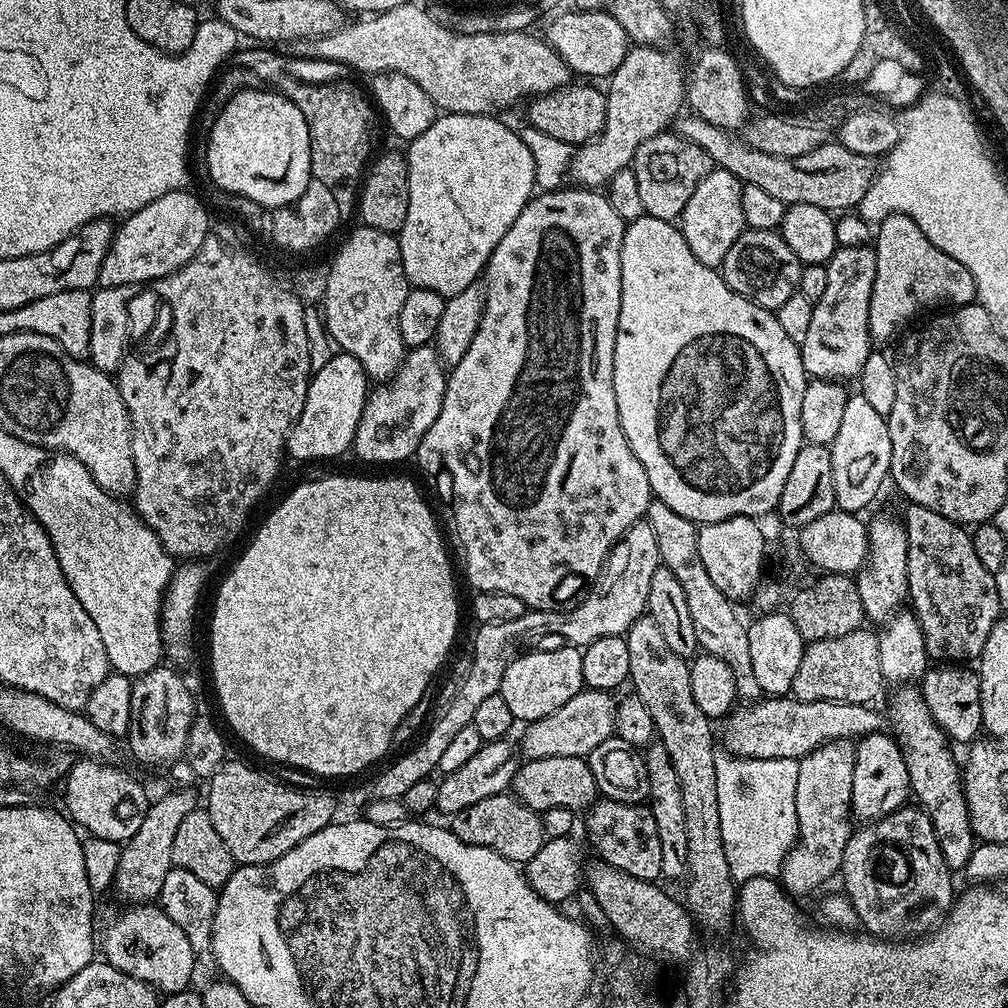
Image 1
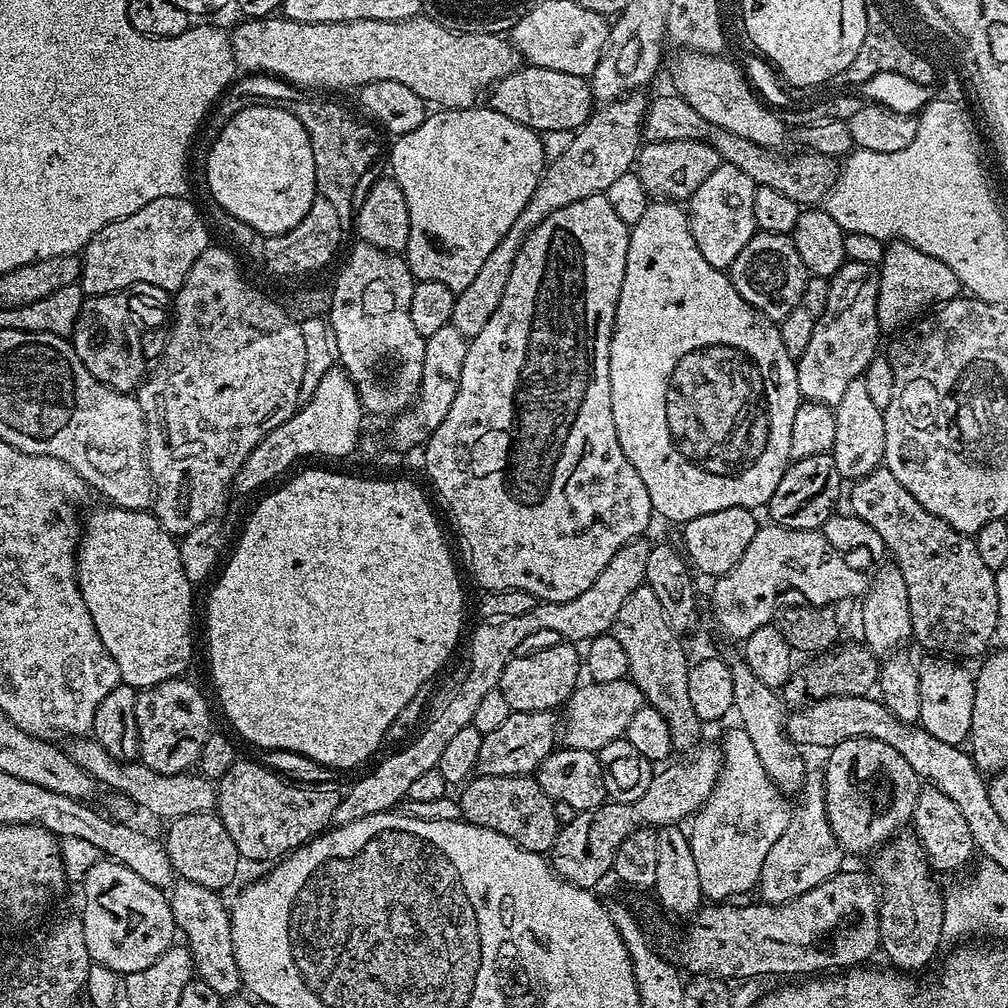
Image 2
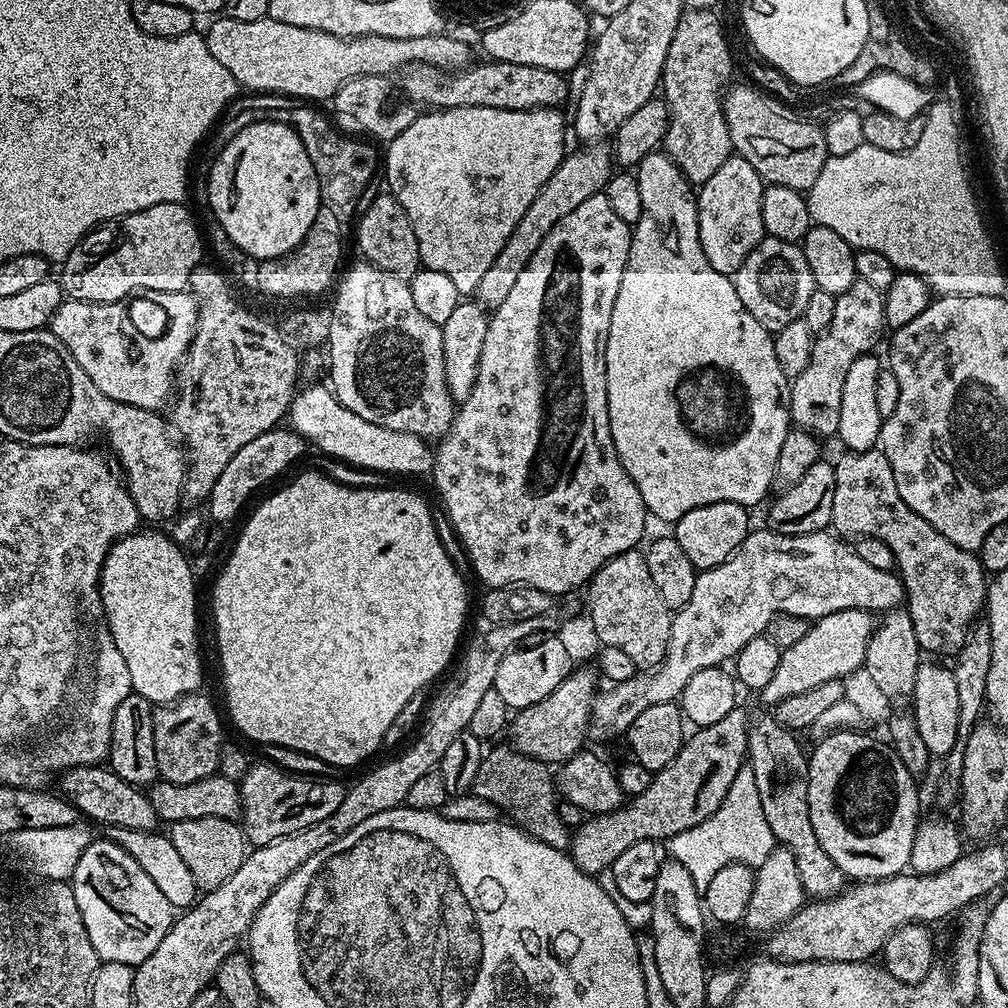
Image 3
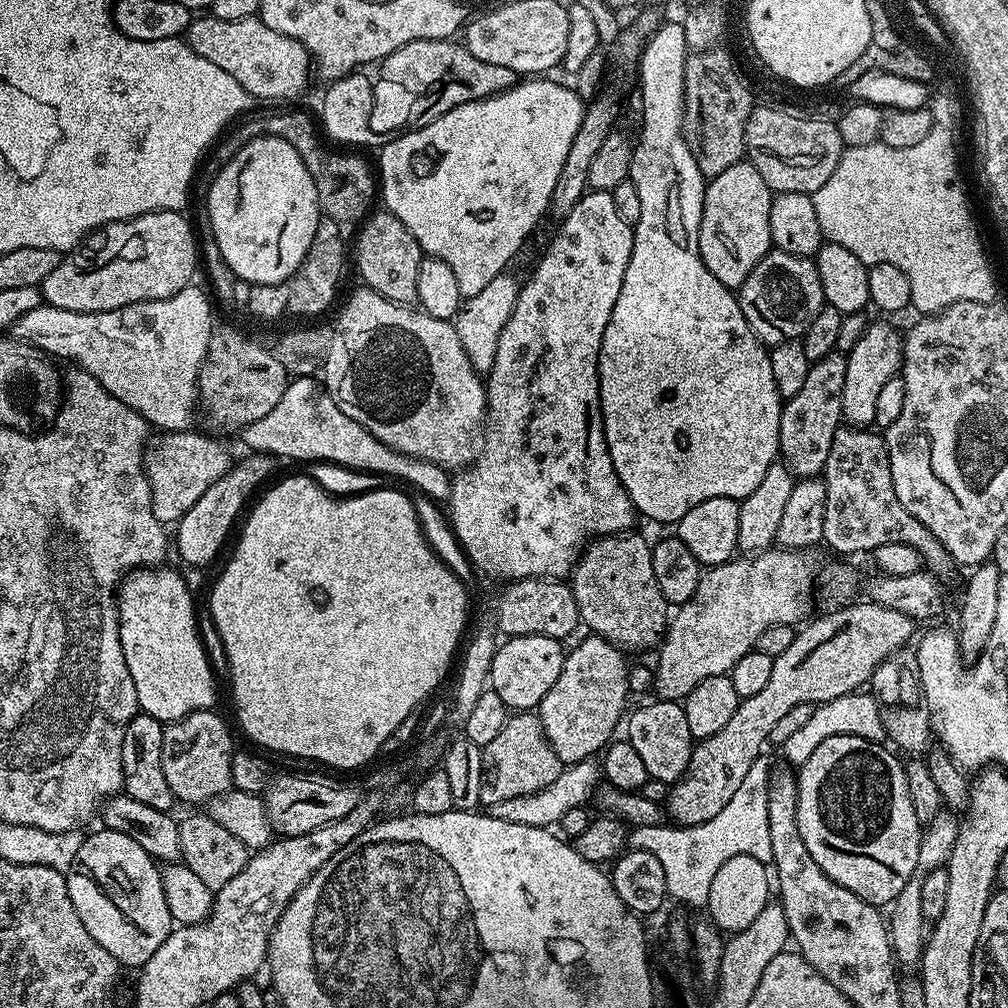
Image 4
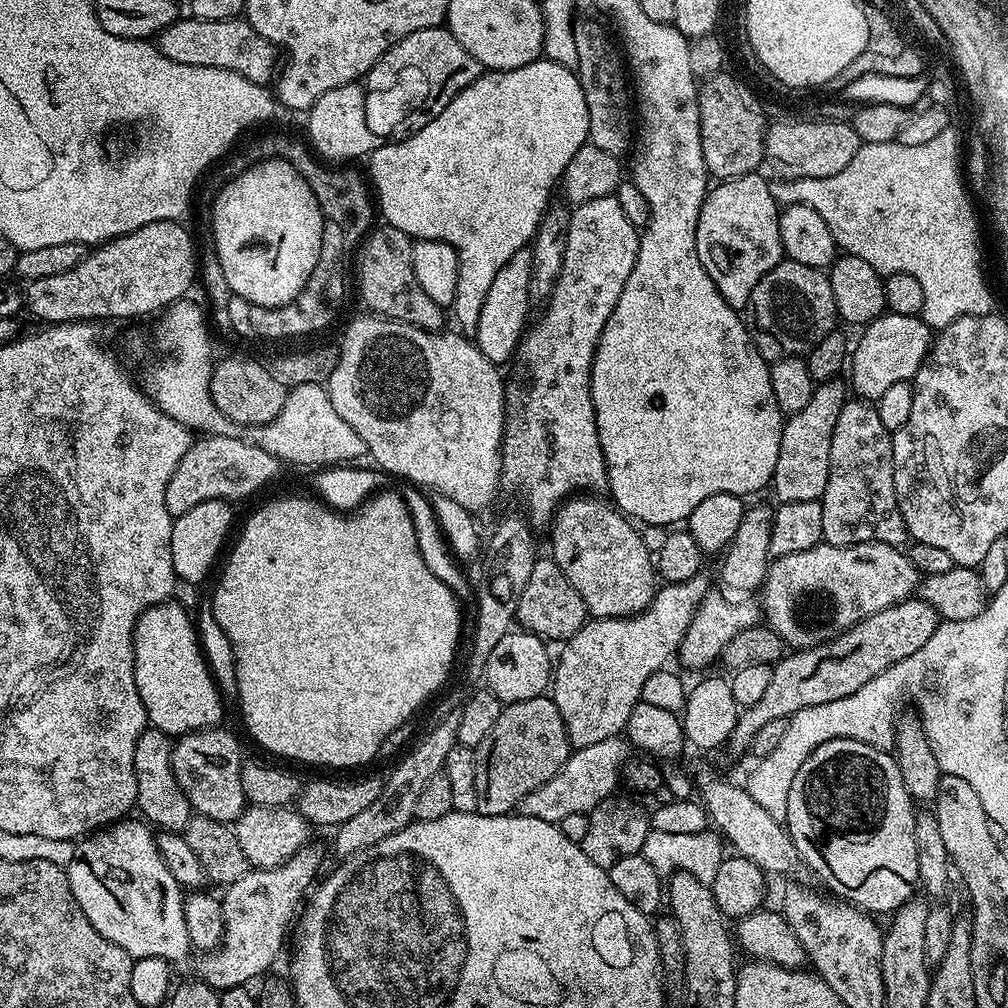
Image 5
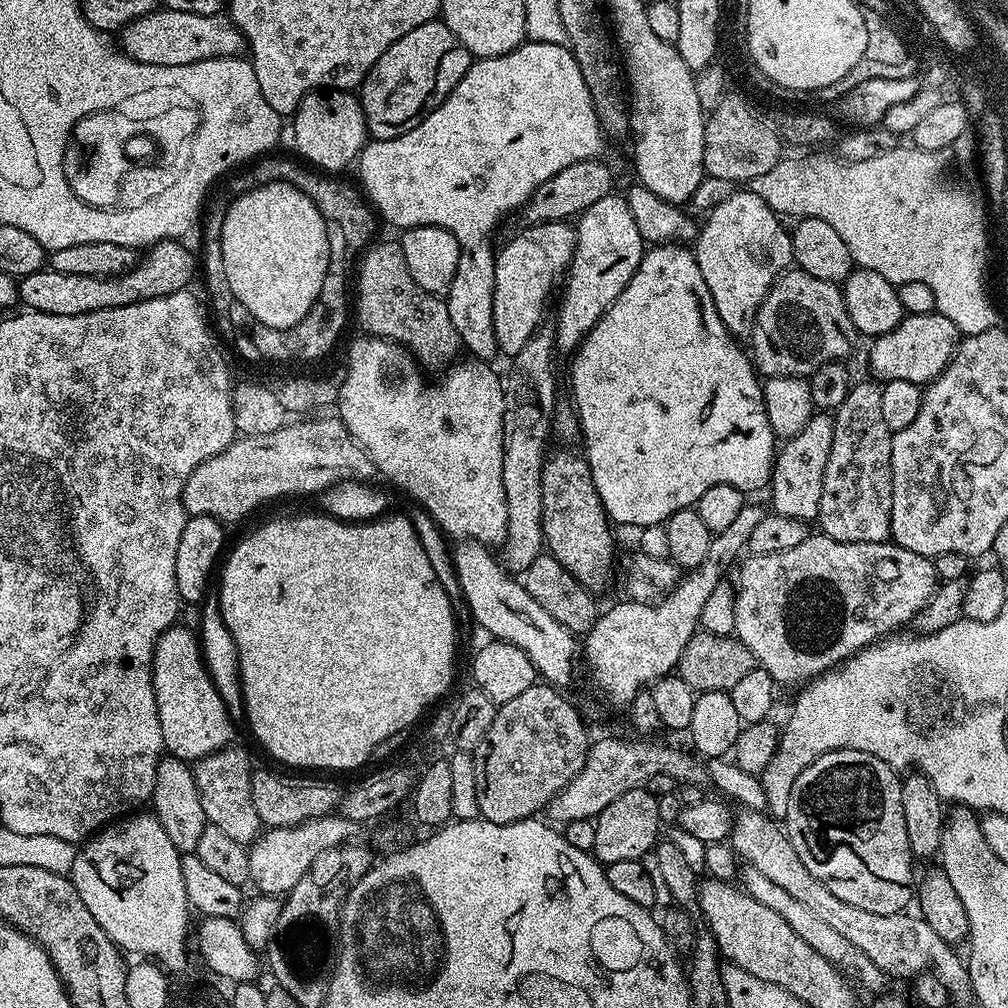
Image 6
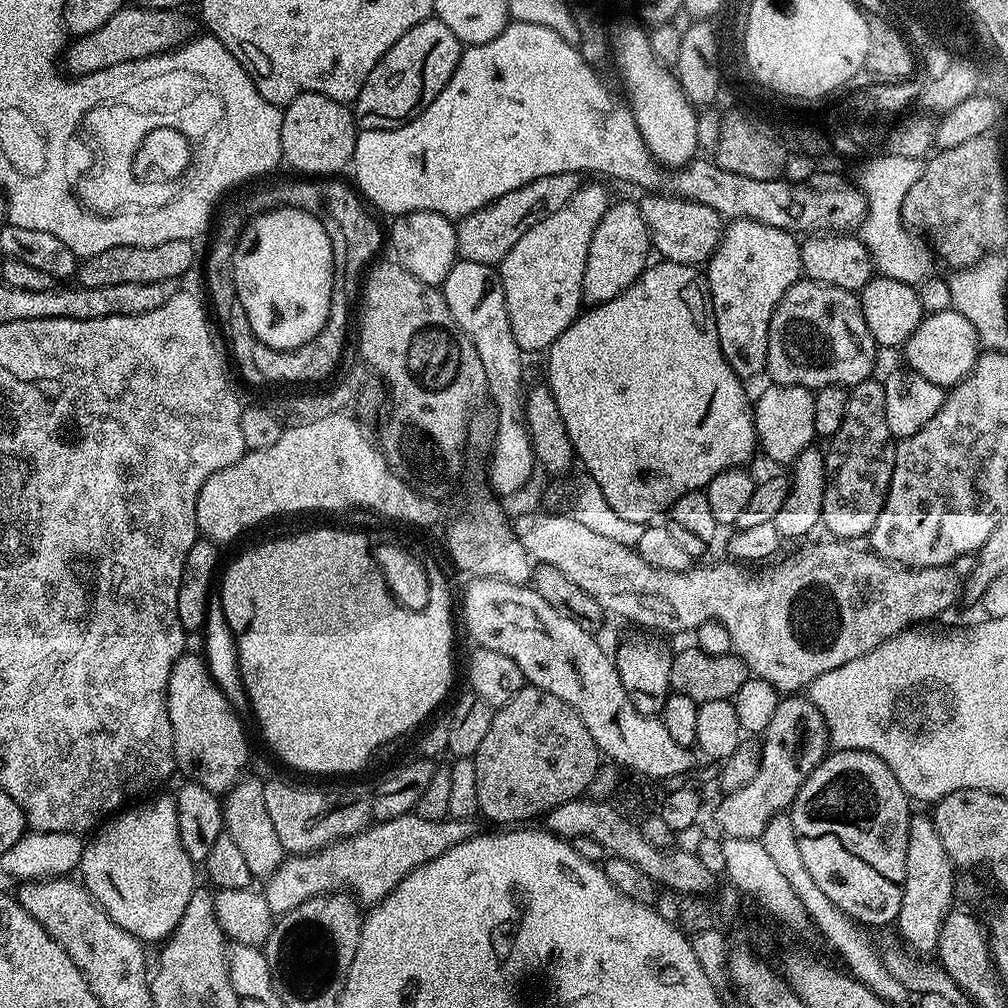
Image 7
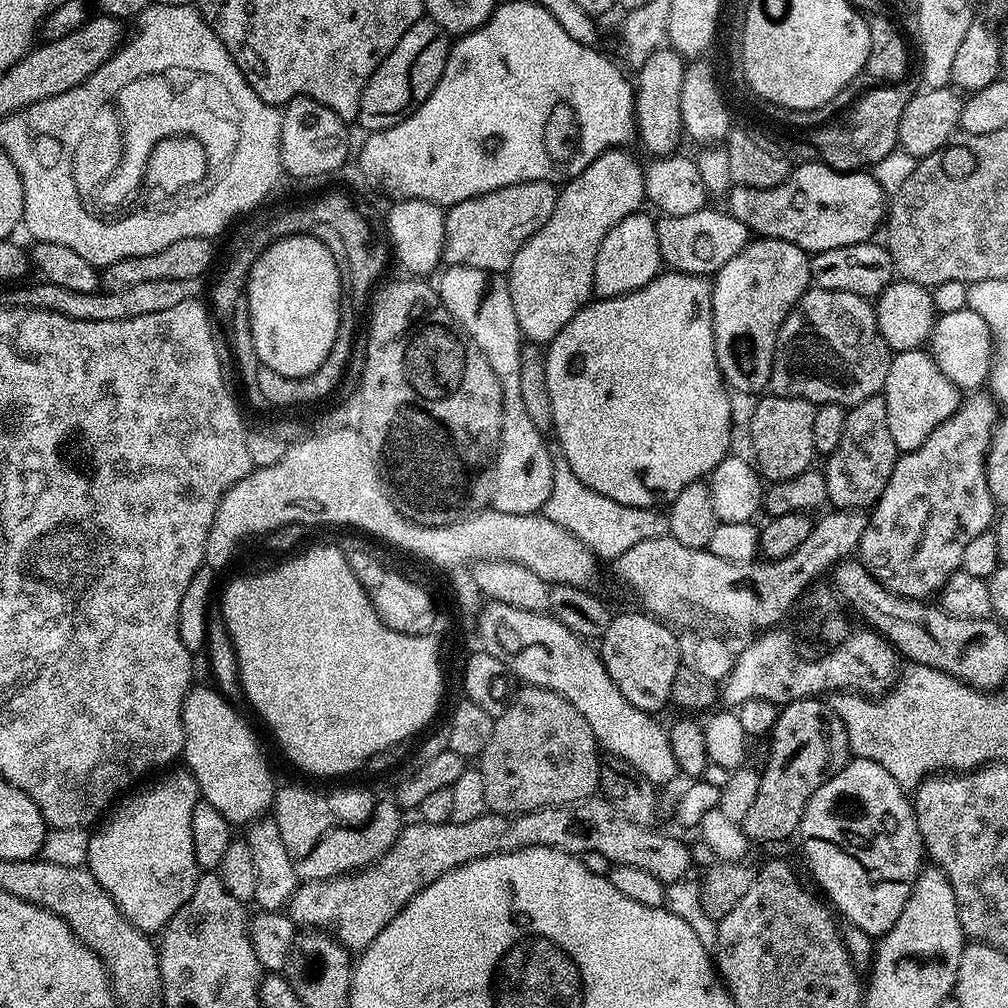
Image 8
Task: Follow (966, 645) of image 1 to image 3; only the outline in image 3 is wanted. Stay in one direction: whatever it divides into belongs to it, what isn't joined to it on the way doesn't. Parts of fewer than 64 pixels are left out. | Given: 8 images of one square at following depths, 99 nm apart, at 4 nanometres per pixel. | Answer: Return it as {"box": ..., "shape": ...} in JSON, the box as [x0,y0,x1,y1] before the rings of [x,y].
{"box":[831,447,989,658],"shape":[[[879,447],[867,448],[864,452],[845,451],[843,455],[834,464],[831,527],[845,537],[867,534],[890,546],[896,559],[895,571],[904,581],[906,610],[921,649],[925,653],[933,652],[936,658],[955,657],[977,623],[976,615],[979,612],[981,615],[986,608],[989,581],[979,555],[954,546],[946,534],[934,530],[926,518],[914,514],[914,510],[902,502],[898,482],[894,482],[894,470]]]}

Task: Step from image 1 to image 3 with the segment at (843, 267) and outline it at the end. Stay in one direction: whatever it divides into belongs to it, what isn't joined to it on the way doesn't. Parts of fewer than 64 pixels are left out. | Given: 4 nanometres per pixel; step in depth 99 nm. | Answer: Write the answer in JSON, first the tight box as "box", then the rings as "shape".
{"box":[788,280,886,438],"shape":[[[856,280],[852,286],[834,302],[834,319],[825,332],[813,339],[810,362],[806,370],[791,381],[788,393],[788,415],[791,423],[817,438],[835,437],[838,433],[838,418],[842,410],[842,386],[846,373],[858,358],[869,355],[872,348],[886,332],[884,322],[884,293],[874,286]]]}

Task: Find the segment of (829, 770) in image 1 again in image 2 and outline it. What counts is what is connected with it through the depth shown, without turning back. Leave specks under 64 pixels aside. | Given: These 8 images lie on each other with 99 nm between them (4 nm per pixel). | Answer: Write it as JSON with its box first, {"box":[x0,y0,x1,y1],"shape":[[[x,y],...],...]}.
{"box":[758,771,842,904],"shape":[[[809,771],[805,775],[798,799],[800,805],[789,815],[786,830],[782,830],[778,842],[770,846],[766,862],[762,862],[758,893],[760,892],[759,899],[766,904],[784,904],[787,900],[798,898],[798,894],[814,890],[814,886],[826,882],[826,878],[842,868],[842,849],[826,818],[826,790],[823,775],[819,771]]]}

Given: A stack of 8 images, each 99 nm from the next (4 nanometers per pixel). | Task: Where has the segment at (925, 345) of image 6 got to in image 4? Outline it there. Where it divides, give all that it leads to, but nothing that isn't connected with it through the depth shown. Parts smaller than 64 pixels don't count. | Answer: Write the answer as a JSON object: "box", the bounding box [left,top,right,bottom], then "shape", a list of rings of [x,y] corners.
{"box":[842,323,904,426],"shape":[[[869,323],[864,329],[864,333],[854,342],[854,346],[847,349],[846,355],[846,383],[842,386],[842,410],[844,420],[852,426],[872,426],[875,425],[876,404],[882,394],[882,386],[890,382],[898,375],[901,375],[904,362],[904,342],[901,333],[896,333],[896,328],[892,324],[872,324]]]}

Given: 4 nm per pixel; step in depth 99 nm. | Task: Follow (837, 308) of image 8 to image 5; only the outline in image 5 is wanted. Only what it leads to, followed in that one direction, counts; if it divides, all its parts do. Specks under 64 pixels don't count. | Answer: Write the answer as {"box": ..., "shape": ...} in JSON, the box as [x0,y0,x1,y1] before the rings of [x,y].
{"box":[746,259,838,360],"shape":[[[781,259],[780,264],[754,286],[748,299],[746,323],[764,360],[807,357],[808,351],[822,342],[822,338],[833,332],[838,324],[834,294],[827,275],[819,268],[802,266],[802,262]]]}

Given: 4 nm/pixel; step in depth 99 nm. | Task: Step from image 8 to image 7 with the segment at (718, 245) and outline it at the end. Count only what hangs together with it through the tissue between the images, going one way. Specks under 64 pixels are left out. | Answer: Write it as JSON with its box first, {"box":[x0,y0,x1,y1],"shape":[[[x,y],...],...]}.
{"box":[639,194,725,266],"shape":[[[644,194],[639,197],[640,213],[648,227],[648,239],[651,247],[661,252],[664,260],[672,260],[675,264],[690,264],[693,266],[707,265],[708,260],[714,254],[714,250],[720,245],[720,238],[724,235],[725,221],[710,206],[699,204],[693,200],[683,200],[677,196],[667,194]]]}

